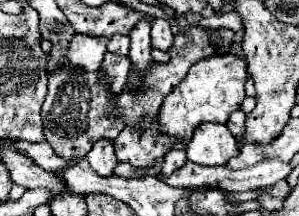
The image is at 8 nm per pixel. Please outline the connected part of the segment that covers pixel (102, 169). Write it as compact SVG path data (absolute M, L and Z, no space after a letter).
M100 139L100 141L96 141L96 145L88 151L86 161L90 163L90 167L92 167L96 173L100 173L100 175L104 175L104 177L112 175L114 167L118 165L116 155L114 155L112 141L110 141L110 139Z

